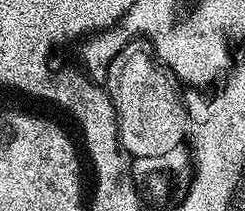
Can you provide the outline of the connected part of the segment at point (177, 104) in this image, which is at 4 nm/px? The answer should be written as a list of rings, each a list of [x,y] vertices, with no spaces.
[[[135,39],[123,48],[109,64],[106,91],[112,98],[118,118],[118,138],[121,147],[129,153],[160,155],[170,151],[178,142],[183,142],[189,132],[187,108],[181,96],[180,83],[154,55],[154,47],[146,39]]]

